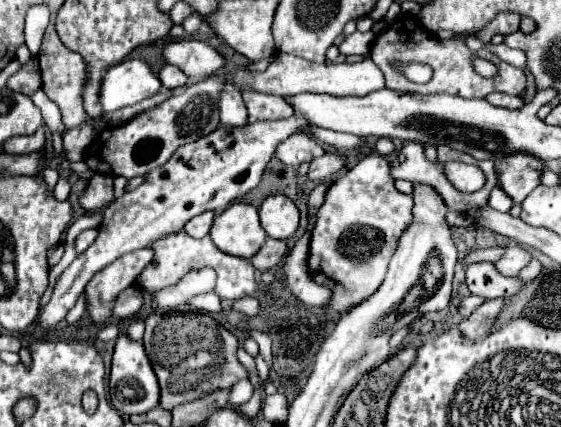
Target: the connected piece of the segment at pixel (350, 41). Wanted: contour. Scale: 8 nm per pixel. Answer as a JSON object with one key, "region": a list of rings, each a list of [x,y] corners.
{"region":[[[356,31],[348,35],[343,43],[338,46],[339,52],[342,55],[361,55],[367,56],[371,45],[374,41],[374,33]]]}

